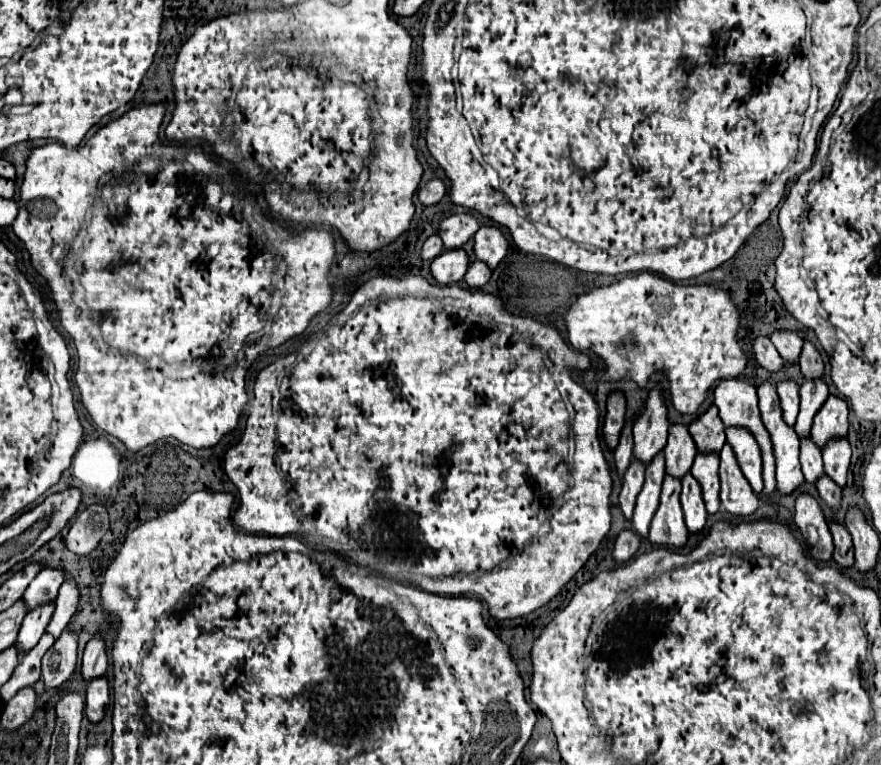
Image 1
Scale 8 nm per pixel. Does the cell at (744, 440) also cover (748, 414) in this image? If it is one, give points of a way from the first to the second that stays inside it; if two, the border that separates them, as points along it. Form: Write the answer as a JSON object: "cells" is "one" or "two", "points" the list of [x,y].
{"cells":"two","points":[[725,427],[747,427],[756,436],[756,441],[760,446],[763,461],[762,475],[764,480],[764,490],[761,492],[761,495]]}

